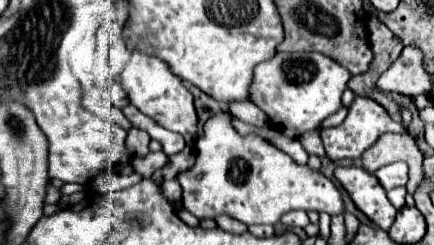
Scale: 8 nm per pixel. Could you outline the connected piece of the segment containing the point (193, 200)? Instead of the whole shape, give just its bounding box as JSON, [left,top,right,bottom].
[178,113,344,225]

